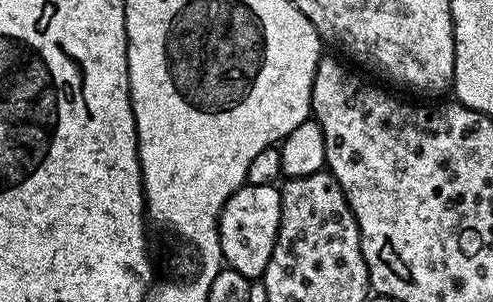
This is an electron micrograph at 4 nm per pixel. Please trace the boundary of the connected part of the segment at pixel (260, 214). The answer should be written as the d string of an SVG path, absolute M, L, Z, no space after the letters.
M246 183L224 205L222 215L218 219L220 233L220 249L227 268L243 274L251 281L262 278L268 261L272 257L272 249L276 245L278 226L280 225L281 190L275 184L252 185Z

